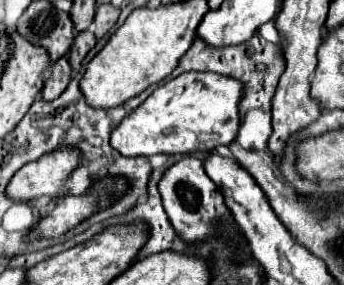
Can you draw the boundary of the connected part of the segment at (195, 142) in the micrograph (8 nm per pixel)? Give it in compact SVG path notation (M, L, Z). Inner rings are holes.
M186 72L178 78L168 80L156 88L130 116L126 116L120 126L112 132L110 144L116 152L124 156L152 156L152 154L192 154L196 150L210 152L218 144L230 144L240 128L240 98L244 94L244 84L232 76L212 74L212 72Z

